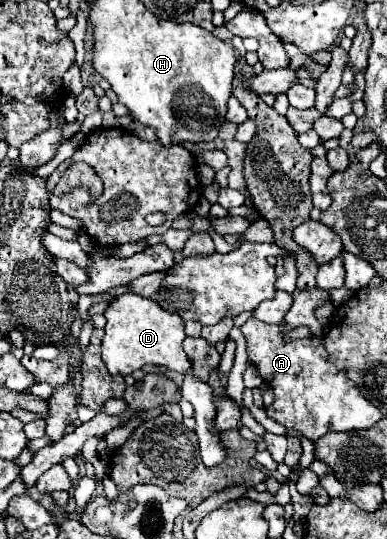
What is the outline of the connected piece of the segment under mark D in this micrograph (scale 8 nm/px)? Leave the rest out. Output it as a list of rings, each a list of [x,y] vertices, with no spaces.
[[[135,293],[119,295],[105,311],[107,325],[101,343],[101,357],[111,375],[127,377],[143,365],[163,365],[171,371],[185,373],[191,365],[183,351],[183,319],[165,311],[159,303]]]

